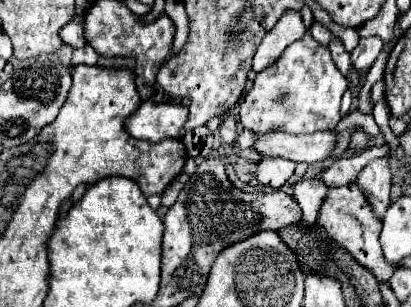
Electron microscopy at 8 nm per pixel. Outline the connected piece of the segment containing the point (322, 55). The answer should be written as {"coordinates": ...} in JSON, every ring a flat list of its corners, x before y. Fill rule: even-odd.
{"coordinates":[[306,31,302,39,298,39,284,51,284,57,276,65,272,65,272,69,264,69,256,75,252,91,248,91,248,95,240,105,240,123,258,135,268,135,274,131,288,135,310,135,316,131,334,129,340,121,340,99,346,89,348,79,332,63,330,49,318,45,312,39,310,31]]}

